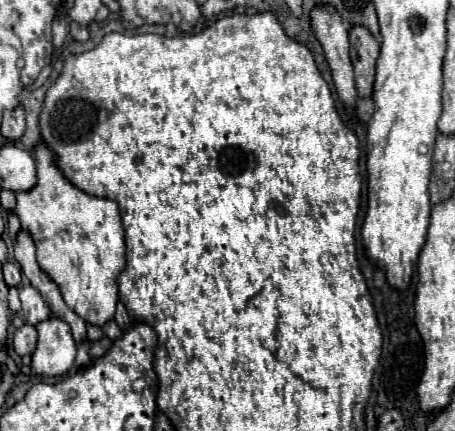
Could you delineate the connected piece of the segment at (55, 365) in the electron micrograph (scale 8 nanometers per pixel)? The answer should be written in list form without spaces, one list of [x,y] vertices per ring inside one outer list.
[[[49,317],[47,321],[37,325],[37,333],[39,333],[39,341],[33,353],[31,371],[43,377],[65,375],[71,369],[77,351],[77,345],[73,341],[67,323]]]

